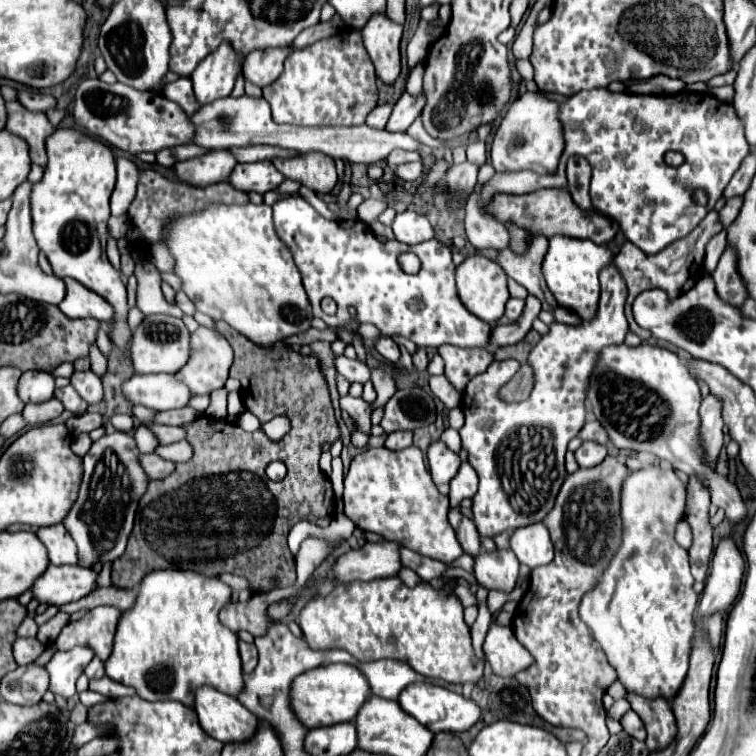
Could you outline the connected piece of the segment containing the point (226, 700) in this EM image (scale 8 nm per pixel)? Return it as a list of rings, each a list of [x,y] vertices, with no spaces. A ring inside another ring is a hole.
[[[211,685],[195,689],[193,709],[203,731],[221,743],[241,741],[241,737],[249,737],[253,725],[257,725],[257,717],[235,697],[221,693]]]

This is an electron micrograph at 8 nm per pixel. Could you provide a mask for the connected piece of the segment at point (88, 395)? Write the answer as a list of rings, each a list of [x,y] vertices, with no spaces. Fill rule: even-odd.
[[[89,369],[89,371],[75,371],[71,375],[71,385],[77,389],[77,393],[87,401],[87,403],[99,403],[103,397],[101,389],[101,379]]]

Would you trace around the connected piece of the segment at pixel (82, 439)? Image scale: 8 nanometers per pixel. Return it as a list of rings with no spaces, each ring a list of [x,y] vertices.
[[[83,433],[83,435],[75,437],[75,441],[71,443],[71,449],[73,449],[73,453],[75,453],[75,455],[83,457],[83,455],[89,451],[89,445],[91,445],[91,439],[89,439],[89,435],[87,435],[87,433]]]

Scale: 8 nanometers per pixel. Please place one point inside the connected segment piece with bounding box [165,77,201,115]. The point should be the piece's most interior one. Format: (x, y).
(180, 91)

